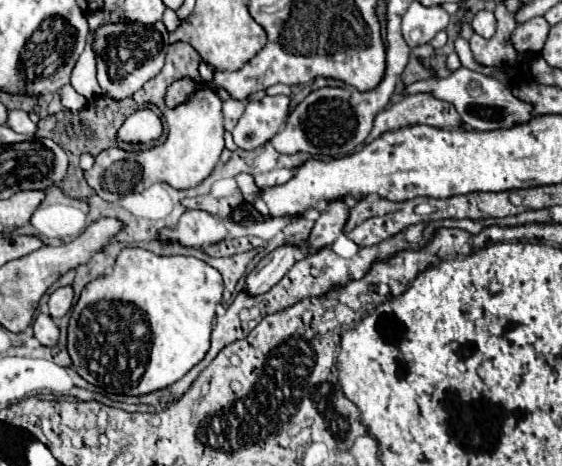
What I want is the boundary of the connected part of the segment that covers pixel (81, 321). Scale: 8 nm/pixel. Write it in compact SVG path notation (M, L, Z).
M124 248L114 272L86 284L72 308L68 324L68 354L74 370L108 394L142 396L172 386L210 348L216 304L222 300L222 276L210 264L192 256L156 256L142 248Z

